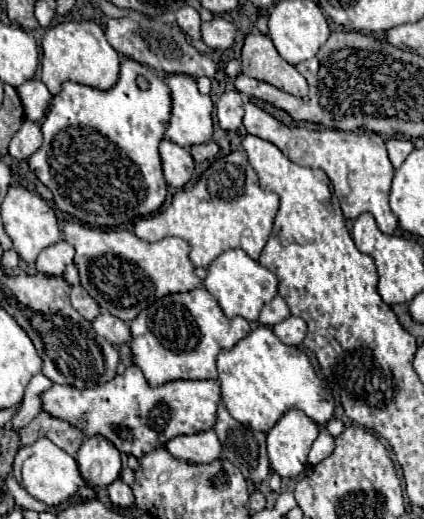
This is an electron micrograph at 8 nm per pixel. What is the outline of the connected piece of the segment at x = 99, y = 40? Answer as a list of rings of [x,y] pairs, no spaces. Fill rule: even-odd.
[[[66,22],[52,26],[42,38],[42,82],[50,94],[58,94],[66,80],[96,88],[110,90],[120,76],[120,56],[110,46],[104,30],[94,22]]]

